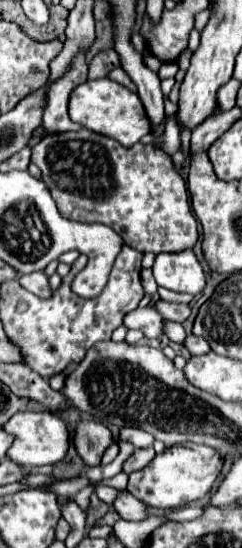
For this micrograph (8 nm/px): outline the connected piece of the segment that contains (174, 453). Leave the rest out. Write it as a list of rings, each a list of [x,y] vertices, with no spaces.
[[[171,446],[157,454],[143,470],[133,472],[127,490],[147,506],[183,508],[189,502],[203,498],[213,488],[213,482],[223,470],[223,462],[223,454],[211,446]]]

